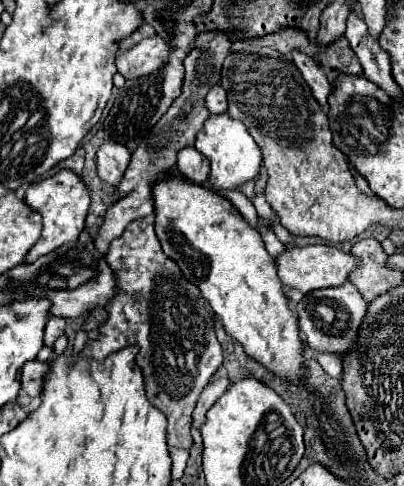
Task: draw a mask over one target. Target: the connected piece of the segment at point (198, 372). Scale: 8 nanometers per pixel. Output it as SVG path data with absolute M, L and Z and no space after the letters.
M143 218L133 220L127 226L127 230L123 232L123 236L117 238L115 242L111 242L111 248L109 248L109 254L105 260L109 262L109 268L117 276L117 284L119 284L117 294L113 296L113 302L109 302L109 306L105 306L107 320L99 328L99 338L87 342L79 356L105 360L109 354L113 354L129 344L137 344L139 354L137 354L135 362L143 372L147 398L153 406L157 406L167 416L167 422L169 422L167 424L167 444L189 450L193 446L193 440L189 434L191 414L195 410L201 390L205 388L209 378L217 372L217 368L223 362L221 344L217 342L215 328L213 328L213 310L205 302L205 298L201 296L197 286L193 286L181 274L177 262L163 254L161 244L155 236L153 224L147 224Z

